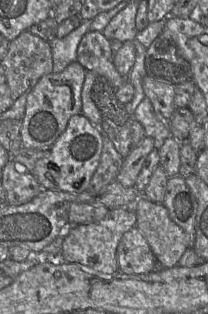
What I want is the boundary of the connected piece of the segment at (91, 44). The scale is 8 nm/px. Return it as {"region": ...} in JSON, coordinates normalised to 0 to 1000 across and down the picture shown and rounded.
{"region":[[[423,99],[370,153],[370,191],[413,226],[500,248],[548,283],[611,258],[543,201],[529,131],[476,99]]]}

